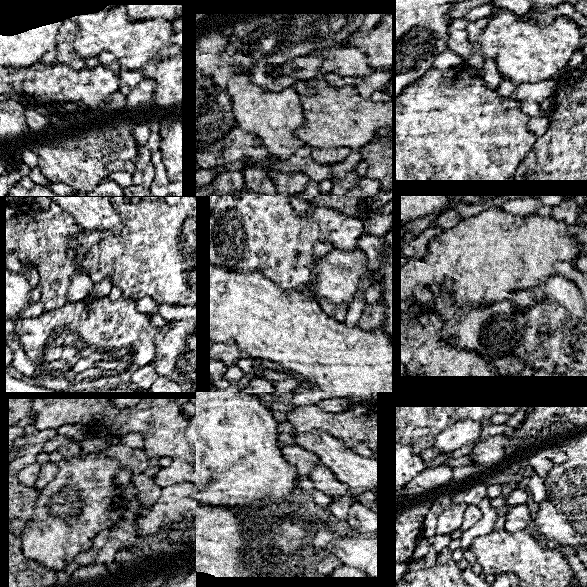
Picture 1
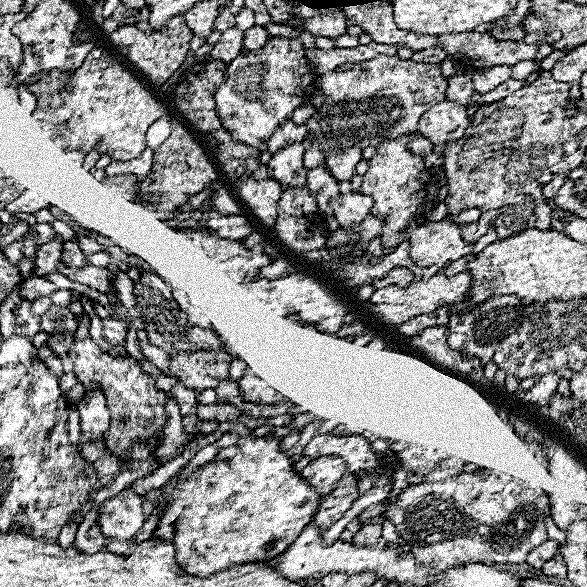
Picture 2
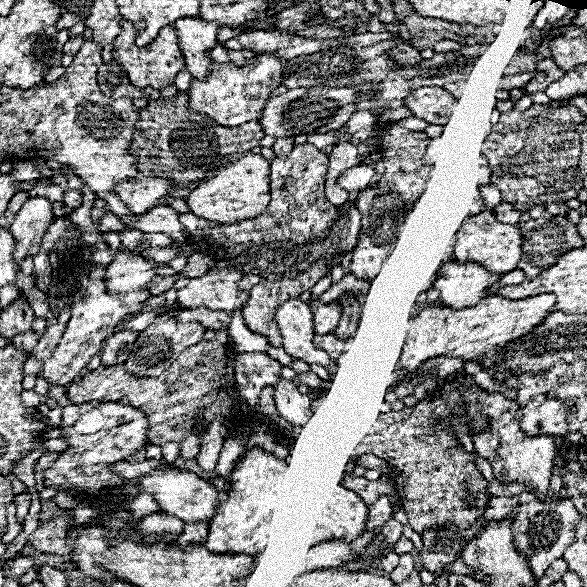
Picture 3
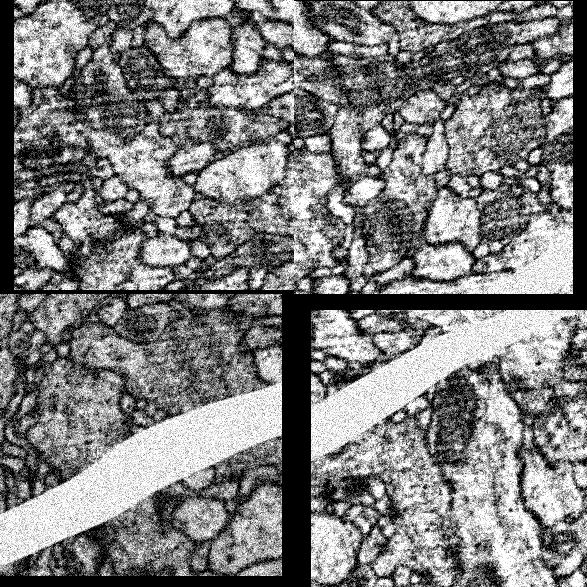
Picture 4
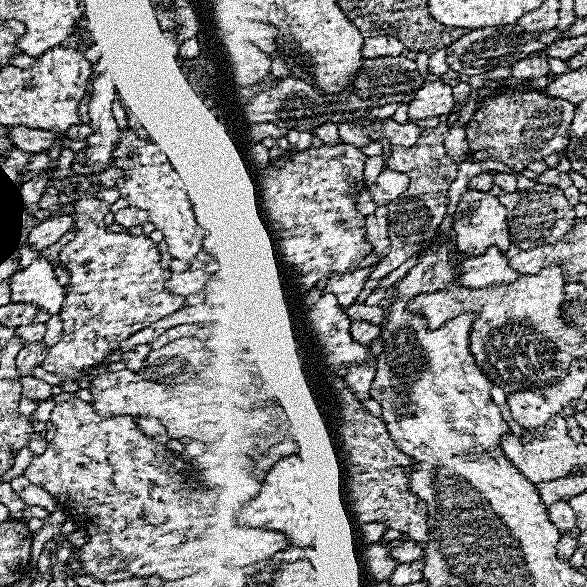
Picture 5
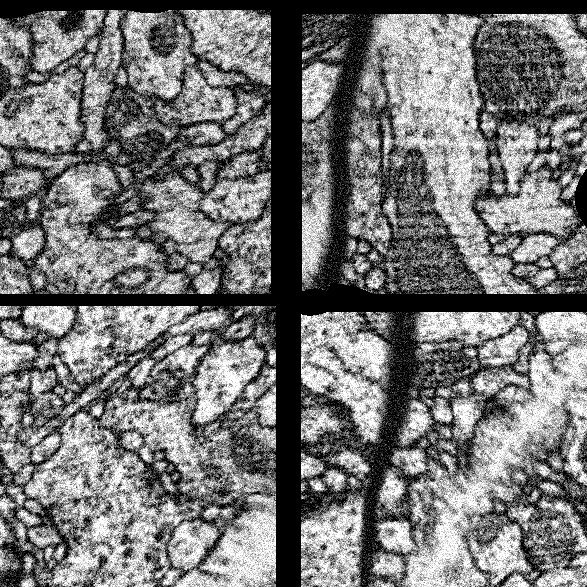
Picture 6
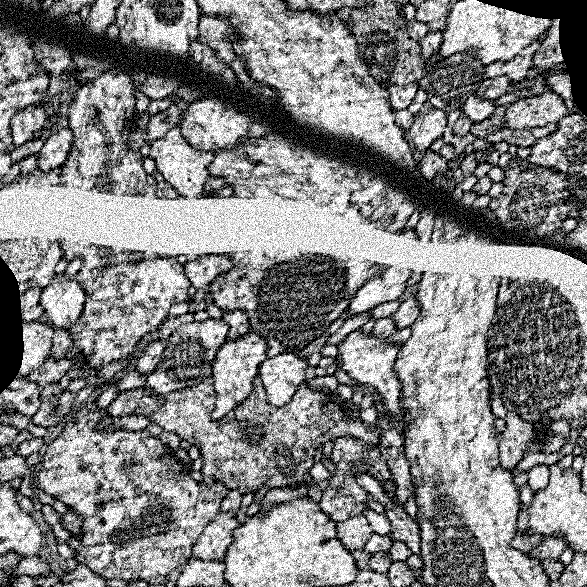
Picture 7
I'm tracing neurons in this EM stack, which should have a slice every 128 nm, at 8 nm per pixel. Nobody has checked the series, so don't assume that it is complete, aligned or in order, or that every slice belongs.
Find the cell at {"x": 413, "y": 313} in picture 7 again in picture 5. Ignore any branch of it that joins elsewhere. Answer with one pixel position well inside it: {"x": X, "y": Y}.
{"x": 359, "y": 313}

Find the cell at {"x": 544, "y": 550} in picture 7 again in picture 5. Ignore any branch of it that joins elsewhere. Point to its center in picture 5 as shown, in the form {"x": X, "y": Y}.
{"x": 585, "y": 506}

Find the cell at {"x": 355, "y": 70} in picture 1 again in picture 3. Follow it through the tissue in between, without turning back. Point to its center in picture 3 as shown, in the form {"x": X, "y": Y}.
{"x": 464, "y": 285}

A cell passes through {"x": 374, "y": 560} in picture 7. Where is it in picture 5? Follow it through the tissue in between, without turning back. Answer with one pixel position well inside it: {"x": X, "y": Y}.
{"x": 406, "y": 552}

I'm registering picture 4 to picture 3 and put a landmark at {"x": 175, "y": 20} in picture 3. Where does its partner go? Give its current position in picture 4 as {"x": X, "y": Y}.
{"x": 209, "y": 7}

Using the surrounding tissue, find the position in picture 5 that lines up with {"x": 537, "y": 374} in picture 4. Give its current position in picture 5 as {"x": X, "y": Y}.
{"x": 504, "y": 336}

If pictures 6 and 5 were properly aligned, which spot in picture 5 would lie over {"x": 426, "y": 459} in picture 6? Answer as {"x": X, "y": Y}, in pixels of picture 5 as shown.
{"x": 434, "y": 130}

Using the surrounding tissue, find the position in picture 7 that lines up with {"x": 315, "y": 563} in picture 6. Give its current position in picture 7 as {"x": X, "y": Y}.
{"x": 310, "y": 194}

